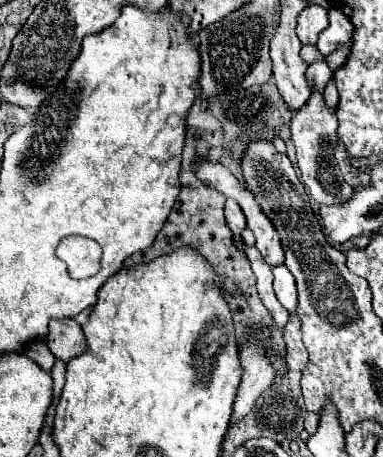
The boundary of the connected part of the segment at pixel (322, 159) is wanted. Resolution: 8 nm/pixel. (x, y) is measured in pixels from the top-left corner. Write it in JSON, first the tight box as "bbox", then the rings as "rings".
{"bbox":[290,61,354,205],"rings":[[[318,61],[308,67],[306,75],[314,83],[314,95],[312,95],[310,103],[292,117],[292,125],[290,125],[292,141],[296,145],[296,155],[298,155],[298,167],[302,171],[302,183],[306,185],[308,195],[318,205],[346,203],[346,199],[350,199],[354,189],[344,181],[342,173],[338,169],[334,169],[334,151],[338,147],[338,139],[336,139],[338,121],[336,121],[334,109],[328,109],[324,103],[324,97],[322,97],[326,83],[332,79],[332,71],[326,65],[326,61]]]}

